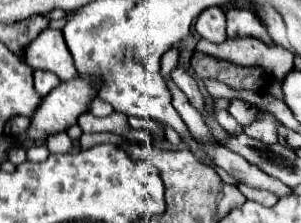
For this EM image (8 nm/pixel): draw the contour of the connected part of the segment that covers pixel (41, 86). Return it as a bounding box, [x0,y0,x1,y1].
[34,71,60,95]

